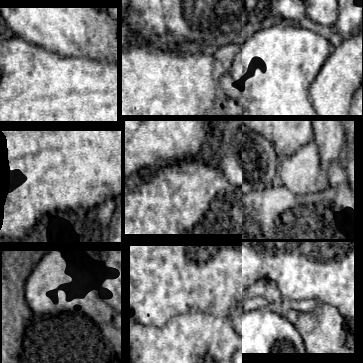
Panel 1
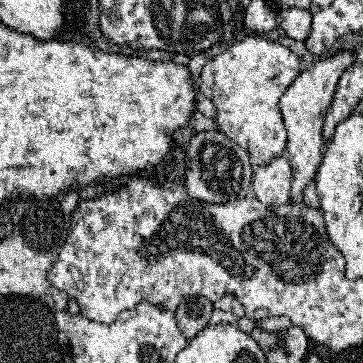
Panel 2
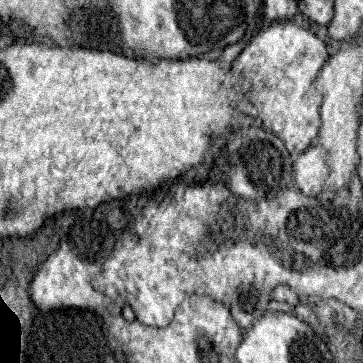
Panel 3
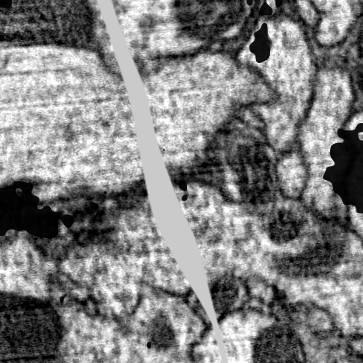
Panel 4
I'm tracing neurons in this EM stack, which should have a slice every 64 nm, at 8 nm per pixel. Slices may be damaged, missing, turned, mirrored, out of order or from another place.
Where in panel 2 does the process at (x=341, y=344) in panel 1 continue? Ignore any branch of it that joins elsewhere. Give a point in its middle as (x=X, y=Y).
(x=288, y=359)

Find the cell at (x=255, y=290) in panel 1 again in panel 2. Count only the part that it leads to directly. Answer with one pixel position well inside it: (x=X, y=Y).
(x=228, y=303)

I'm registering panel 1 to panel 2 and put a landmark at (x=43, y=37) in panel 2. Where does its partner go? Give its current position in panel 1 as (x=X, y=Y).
(x=67, y=49)

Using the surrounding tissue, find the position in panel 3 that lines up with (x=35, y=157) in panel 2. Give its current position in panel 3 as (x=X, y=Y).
(x=73, y=169)

